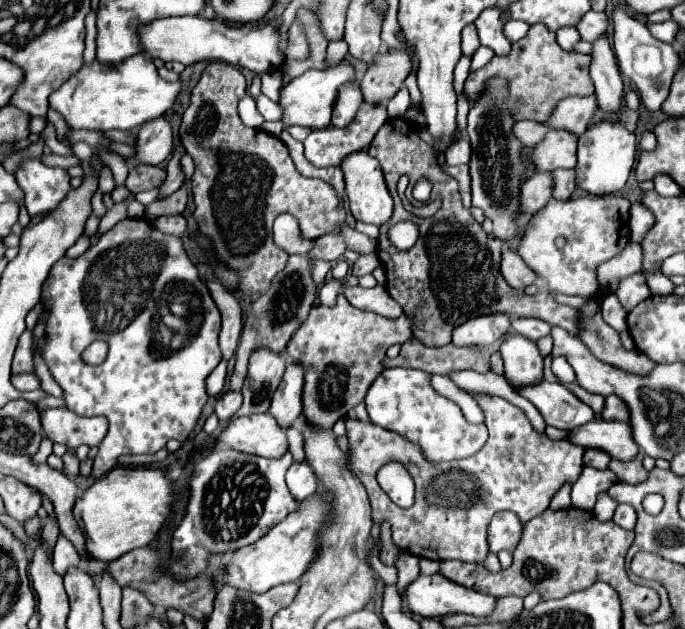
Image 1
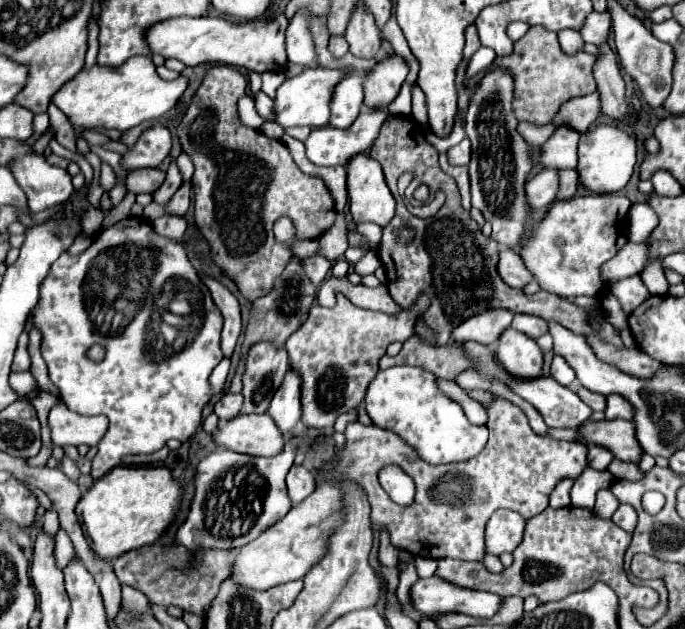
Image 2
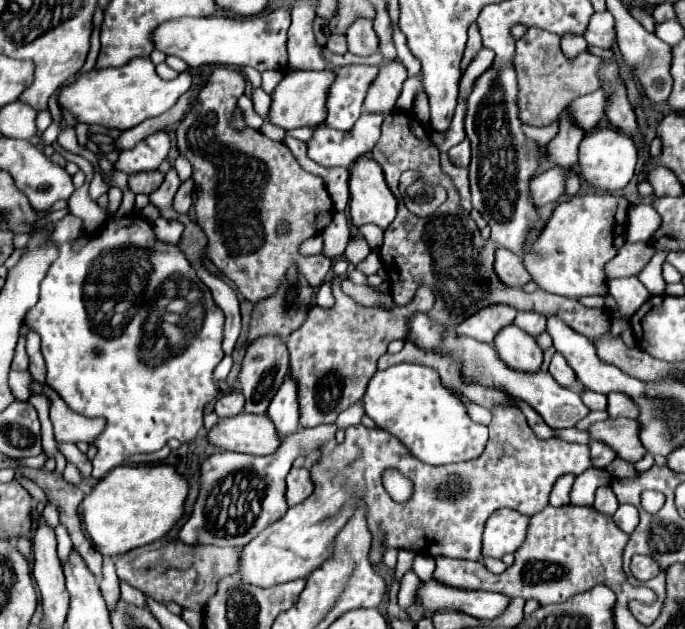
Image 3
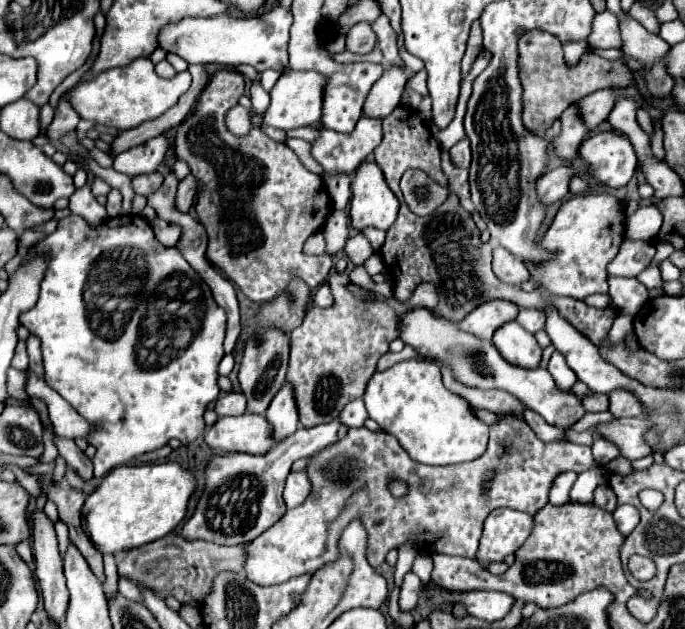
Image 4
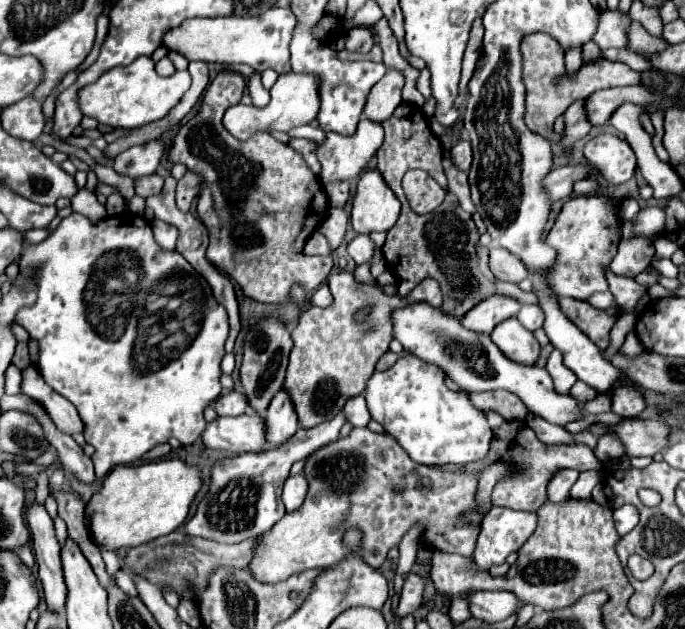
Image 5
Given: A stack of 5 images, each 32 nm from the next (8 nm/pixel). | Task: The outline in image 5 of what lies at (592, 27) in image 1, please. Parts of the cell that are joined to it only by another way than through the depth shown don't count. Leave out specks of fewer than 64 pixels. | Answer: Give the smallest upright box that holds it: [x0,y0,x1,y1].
[592,12,628,50]

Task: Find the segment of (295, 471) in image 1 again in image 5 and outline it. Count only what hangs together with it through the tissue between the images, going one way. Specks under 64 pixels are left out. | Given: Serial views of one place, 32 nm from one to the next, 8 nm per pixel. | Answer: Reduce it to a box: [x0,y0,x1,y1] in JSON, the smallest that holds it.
[282,474,308,510]

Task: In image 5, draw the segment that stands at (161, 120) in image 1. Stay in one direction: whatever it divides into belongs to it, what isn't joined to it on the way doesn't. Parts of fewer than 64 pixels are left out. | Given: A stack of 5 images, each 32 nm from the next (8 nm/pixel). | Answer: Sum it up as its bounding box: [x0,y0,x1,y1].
[112,140,164,178]

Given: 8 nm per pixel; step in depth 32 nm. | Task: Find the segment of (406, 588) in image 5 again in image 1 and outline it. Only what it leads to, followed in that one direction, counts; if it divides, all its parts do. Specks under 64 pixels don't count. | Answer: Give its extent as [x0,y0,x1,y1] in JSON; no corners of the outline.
[394,550,420,592]

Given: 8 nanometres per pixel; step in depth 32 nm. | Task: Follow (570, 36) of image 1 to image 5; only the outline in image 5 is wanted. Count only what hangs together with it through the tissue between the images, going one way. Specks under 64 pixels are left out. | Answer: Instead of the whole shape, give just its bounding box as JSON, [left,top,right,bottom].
[566,46,582,72]

